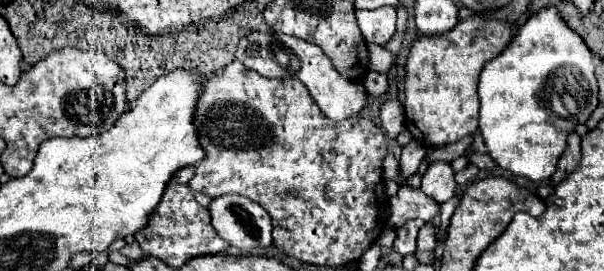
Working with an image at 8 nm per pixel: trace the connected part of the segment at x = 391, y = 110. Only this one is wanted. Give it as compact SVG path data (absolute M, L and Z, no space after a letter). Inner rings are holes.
M387 100L381 108L381 124L389 138L397 138L401 128L405 126L405 112L399 100Z

